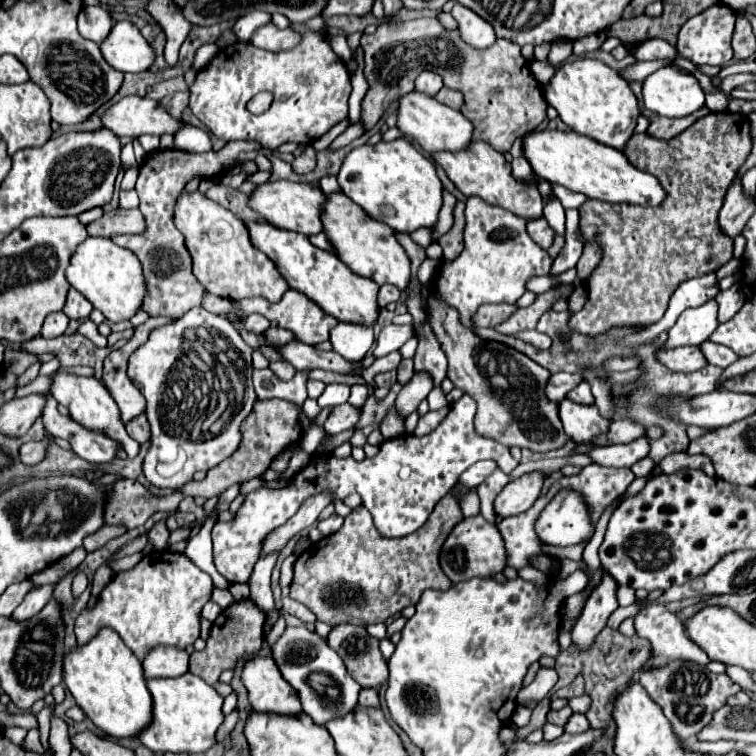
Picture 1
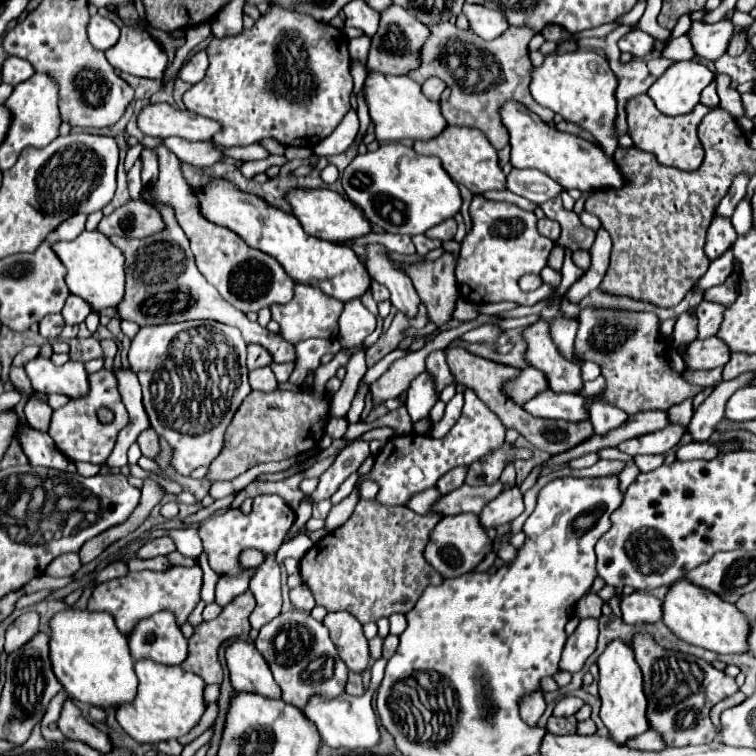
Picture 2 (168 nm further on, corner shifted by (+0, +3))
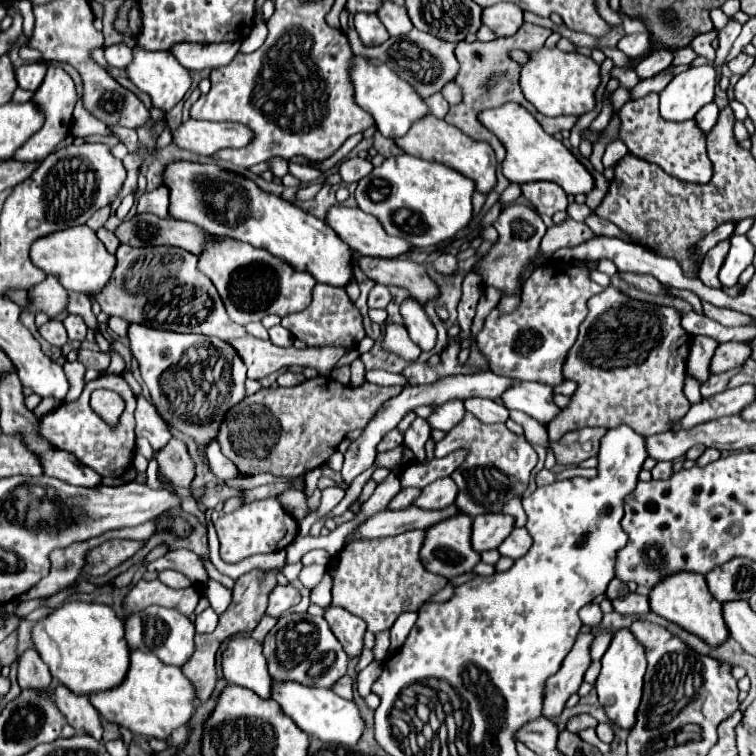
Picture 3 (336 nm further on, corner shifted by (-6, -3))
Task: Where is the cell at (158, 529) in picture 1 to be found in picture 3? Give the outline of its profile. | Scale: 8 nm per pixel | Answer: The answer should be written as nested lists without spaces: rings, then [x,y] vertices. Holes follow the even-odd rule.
[[[179,548],[179,550],[171,550],[167,552],[163,558],[151,562],[147,566],[147,572],[161,572],[161,570],[179,570],[183,572],[191,582],[199,582],[199,584],[205,584],[207,582],[207,572],[199,560],[199,556],[191,550],[185,550],[185,548]]]

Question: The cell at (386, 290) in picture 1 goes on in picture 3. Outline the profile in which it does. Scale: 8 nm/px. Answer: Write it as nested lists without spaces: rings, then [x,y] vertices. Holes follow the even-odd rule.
[[[377,284],[371,292],[369,292],[369,308],[387,308],[391,300],[391,294],[387,290],[387,286]]]

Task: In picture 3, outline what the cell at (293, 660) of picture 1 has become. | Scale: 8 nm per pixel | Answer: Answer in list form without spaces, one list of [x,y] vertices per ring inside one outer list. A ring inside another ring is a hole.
[[[285,614],[277,620],[265,636],[263,654],[267,658],[269,674],[275,682],[299,682],[303,686],[331,690],[339,678],[345,676],[349,656],[333,636],[323,616],[311,614]]]

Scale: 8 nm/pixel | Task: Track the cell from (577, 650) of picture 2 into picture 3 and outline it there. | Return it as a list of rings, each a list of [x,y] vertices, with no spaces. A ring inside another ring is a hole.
[[[579,634],[575,640],[575,646],[563,660],[561,670],[547,680],[547,690],[545,690],[545,704],[543,704],[543,716],[545,718],[555,718],[563,712],[565,702],[571,694],[577,692],[577,688],[583,682],[585,670],[591,664],[591,644],[593,644],[593,634]]]

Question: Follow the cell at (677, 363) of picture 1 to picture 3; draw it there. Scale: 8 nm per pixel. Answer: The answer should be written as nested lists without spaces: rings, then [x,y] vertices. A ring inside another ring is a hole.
[[[723,342],[717,346],[715,356],[711,360],[711,374],[721,374],[731,368],[739,368],[749,356],[751,348],[745,342]]]

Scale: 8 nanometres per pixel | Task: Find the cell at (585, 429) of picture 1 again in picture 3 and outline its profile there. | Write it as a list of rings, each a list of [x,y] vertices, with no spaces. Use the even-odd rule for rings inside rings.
[[[519,382],[511,386],[501,400],[509,410],[521,410],[547,426],[561,412],[561,408],[553,402],[553,396],[551,386],[543,386],[539,382]]]

